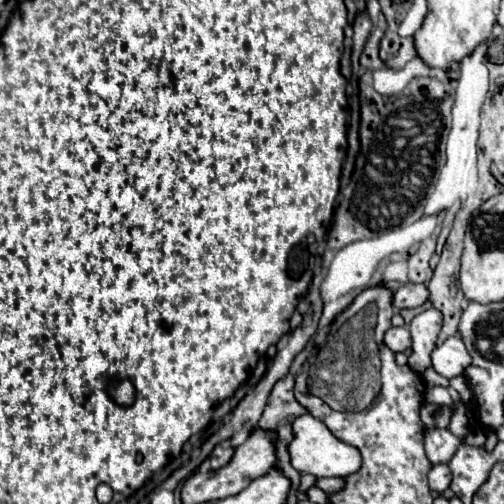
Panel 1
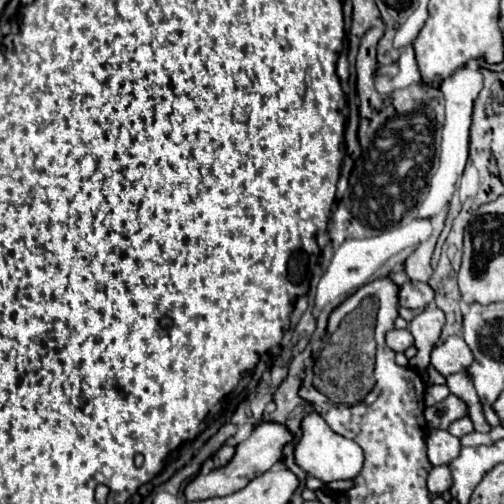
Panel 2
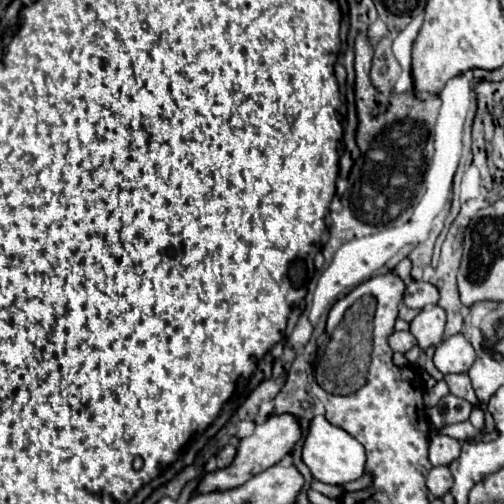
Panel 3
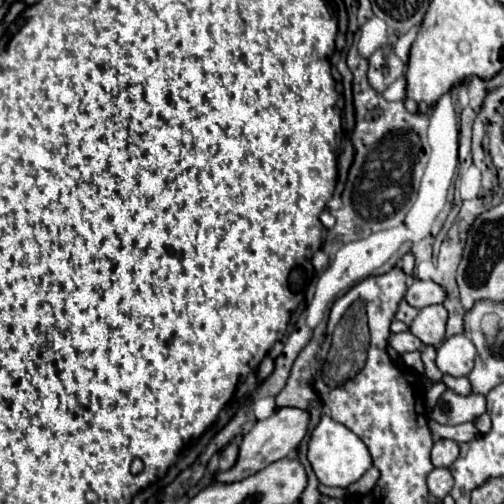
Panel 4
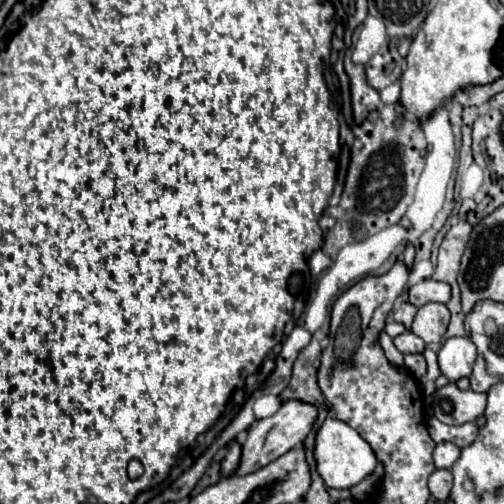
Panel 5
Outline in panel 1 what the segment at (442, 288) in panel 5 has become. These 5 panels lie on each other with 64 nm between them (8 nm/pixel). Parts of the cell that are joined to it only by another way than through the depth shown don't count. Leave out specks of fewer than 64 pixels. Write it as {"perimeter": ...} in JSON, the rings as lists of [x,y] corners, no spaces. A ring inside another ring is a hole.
{"perimeter":[[[402,284],[394,296],[392,296],[392,304],[402,310],[402,308],[418,308],[428,300],[428,288],[422,284]]]}

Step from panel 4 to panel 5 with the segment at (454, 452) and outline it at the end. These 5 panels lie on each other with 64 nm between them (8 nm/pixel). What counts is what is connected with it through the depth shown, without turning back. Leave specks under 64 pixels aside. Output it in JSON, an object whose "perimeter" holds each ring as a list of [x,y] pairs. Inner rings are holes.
{"perimeter":[[[452,442],[438,444],[434,448],[434,454],[432,454],[436,468],[450,468],[458,460],[458,456],[460,456],[460,448],[456,444],[452,444]]]}

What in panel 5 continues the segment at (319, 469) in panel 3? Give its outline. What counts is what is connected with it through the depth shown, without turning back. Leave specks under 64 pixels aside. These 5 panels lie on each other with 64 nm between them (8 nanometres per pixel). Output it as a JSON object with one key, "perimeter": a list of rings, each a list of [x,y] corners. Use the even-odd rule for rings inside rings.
{"perimeter":[[[332,416],[324,420],[320,430],[316,432],[316,446],[314,446],[314,460],[316,460],[316,472],[324,480],[328,488],[352,488],[358,484],[362,478],[366,478],[374,466],[376,466],[376,456],[370,448],[370,444],[360,438],[356,430],[352,430],[346,422],[340,422]]]}

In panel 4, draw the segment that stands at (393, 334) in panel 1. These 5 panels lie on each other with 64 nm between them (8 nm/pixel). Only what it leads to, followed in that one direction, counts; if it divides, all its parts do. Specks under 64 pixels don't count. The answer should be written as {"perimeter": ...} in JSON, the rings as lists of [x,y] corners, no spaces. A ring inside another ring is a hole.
{"perimeter":[[[400,332],[400,334],[394,334],[390,338],[390,346],[398,352],[398,354],[404,354],[404,352],[412,352],[412,350],[422,350],[424,344],[410,332]]]}

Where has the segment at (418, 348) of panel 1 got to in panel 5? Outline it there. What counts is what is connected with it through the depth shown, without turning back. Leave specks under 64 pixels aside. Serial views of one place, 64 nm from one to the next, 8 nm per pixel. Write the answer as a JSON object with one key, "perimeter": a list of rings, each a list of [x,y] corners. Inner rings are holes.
{"perimeter":[[[430,302],[418,310],[412,324],[412,332],[420,336],[426,344],[438,344],[444,338],[448,322],[450,322],[448,308],[444,304]]]}

